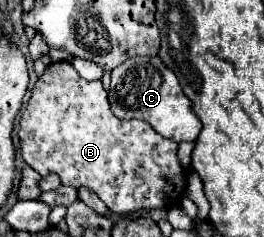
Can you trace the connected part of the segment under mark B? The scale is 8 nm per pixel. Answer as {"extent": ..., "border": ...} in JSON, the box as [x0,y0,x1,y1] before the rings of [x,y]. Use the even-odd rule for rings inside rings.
{"extent":[21,62,187,214],"border":[[[71,62],[49,64],[45,74],[37,80],[27,110],[21,116],[21,154],[23,160],[41,176],[55,172],[61,176],[61,184],[91,188],[111,212],[127,214],[141,208],[167,208],[181,200],[185,194],[187,174],[177,160],[177,142],[171,142],[157,134],[143,120],[123,122],[111,112],[107,92],[101,82],[89,82],[79,76]]]}

